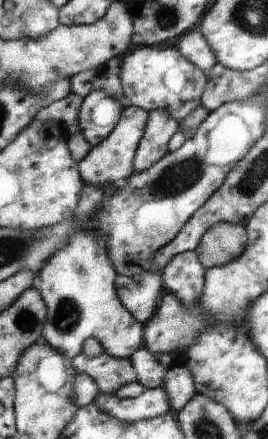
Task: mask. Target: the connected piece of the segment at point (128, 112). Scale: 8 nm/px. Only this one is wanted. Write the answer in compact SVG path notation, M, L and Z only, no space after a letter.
M128 104L117 127L101 144L93 146L89 153L81 161L78 161L78 169L83 181L95 188L103 188L108 184L120 184L128 179L134 172L134 155L141 141L149 114L140 107Z

